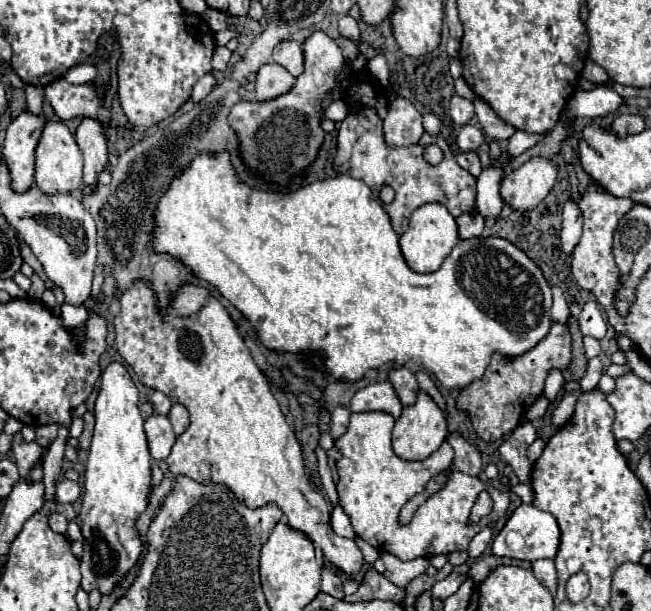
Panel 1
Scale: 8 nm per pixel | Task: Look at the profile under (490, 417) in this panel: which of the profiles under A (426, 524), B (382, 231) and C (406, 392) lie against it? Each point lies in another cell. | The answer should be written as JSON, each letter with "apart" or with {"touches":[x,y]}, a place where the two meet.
{"A":"apart","B":{"touches":[506,356]},"C":"apart"}

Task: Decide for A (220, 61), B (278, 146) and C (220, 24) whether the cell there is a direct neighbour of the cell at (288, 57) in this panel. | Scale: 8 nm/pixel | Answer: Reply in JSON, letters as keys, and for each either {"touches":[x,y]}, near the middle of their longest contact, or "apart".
{"A":"apart","B":{"touches":[303,60]},"C":"apart"}

